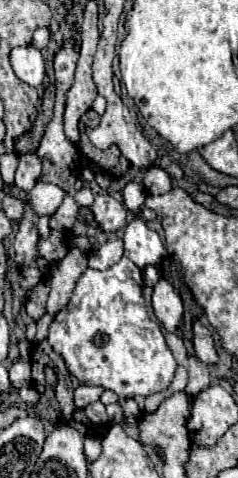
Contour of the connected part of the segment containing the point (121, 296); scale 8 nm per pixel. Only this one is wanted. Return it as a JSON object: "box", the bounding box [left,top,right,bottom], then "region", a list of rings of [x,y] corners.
{"box":[54,257,176,399],"region":[[[122,257],[116,265],[112,265],[106,271],[88,267],[76,281],[68,305],[54,317],[58,337],[56,351],[62,355],[64,361],[70,361],[74,377],[86,385],[100,385],[104,389],[110,389],[120,399],[130,399],[138,395],[146,397],[150,393],[162,391],[172,381],[176,369],[176,359],[172,357],[172,351],[168,349],[158,323],[148,317],[142,285],[144,285],[142,271],[128,257]]]}

